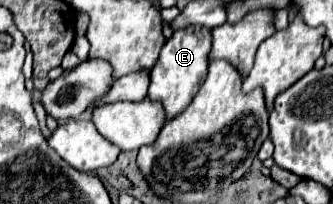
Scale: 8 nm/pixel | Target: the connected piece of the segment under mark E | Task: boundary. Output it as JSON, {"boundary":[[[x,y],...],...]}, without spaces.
{"boundary":[[[182,27],[176,29],[170,39],[166,39],[160,57],[150,73],[150,89],[148,95],[154,101],[162,101],[166,107],[166,119],[172,119],[178,115],[196,95],[196,91],[202,87],[208,71],[208,55],[212,49],[212,33],[206,27]]]}

